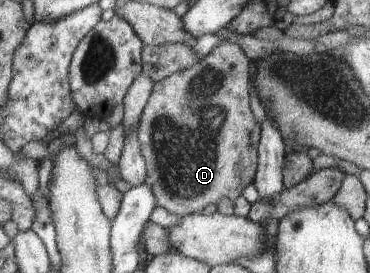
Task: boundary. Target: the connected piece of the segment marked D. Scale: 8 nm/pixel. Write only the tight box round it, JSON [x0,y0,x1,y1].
[137,41,262,217]

